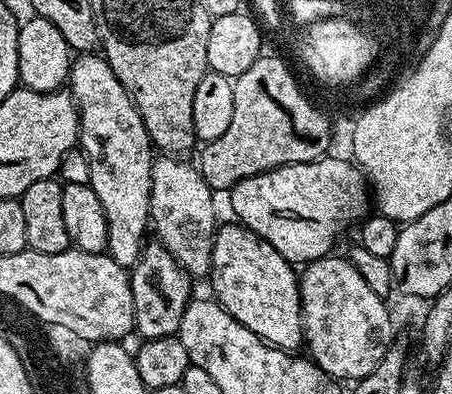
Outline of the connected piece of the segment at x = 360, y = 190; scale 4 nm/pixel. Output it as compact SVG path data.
M330 158L313 159L311 163L289 163L240 181L228 192L233 218L243 227L252 229L252 233L264 237L264 241L268 241L268 245L272 245L272 249L276 249L276 253L291 265L305 265L331 254L333 247L330 246L337 241L338 234L354 222L355 226L367 214L366 206L371 206L372 195L368 190L368 180L357 162L349 158Z

